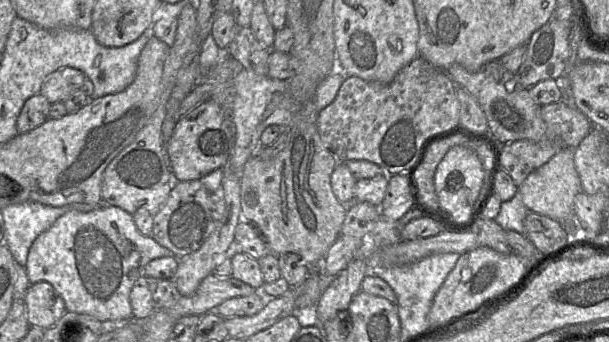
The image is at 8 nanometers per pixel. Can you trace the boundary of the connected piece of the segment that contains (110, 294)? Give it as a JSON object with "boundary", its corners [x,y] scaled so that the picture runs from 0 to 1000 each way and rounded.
{"boundary":[[[172,594],[158,605],[154,614],[146,620],[130,620],[123,614],[117,614],[100,635],[97,635],[89,655],[74,678],[67,681],[53,711],[46,749],[44,766],[39,778],[43,787],[43,798],[48,816],[49,830],[57,830],[61,825],[79,825],[82,827],[89,845],[95,854],[95,860],[102,868],[108,906],[112,912],[130,915],[130,918],[143,918],[148,921],[164,942],[182,950],[195,950],[200,947],[217,927],[217,901],[213,892],[213,854],[220,833],[220,825],[235,804],[235,789],[238,778],[250,760],[258,754],[266,754],[273,749],[284,749],[282,737],[274,725],[261,716],[250,690],[236,690],[227,673],[218,646],[217,629],[200,614],[199,608],[179,602]]]}

